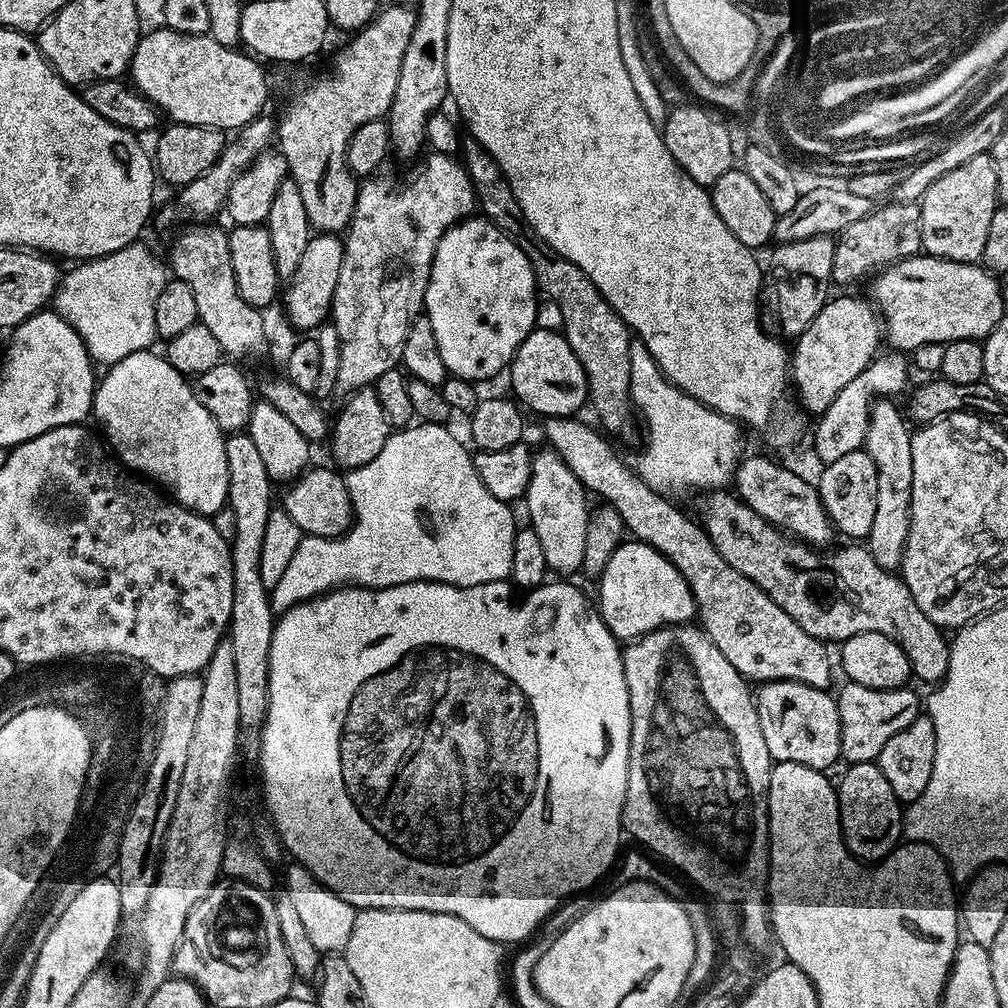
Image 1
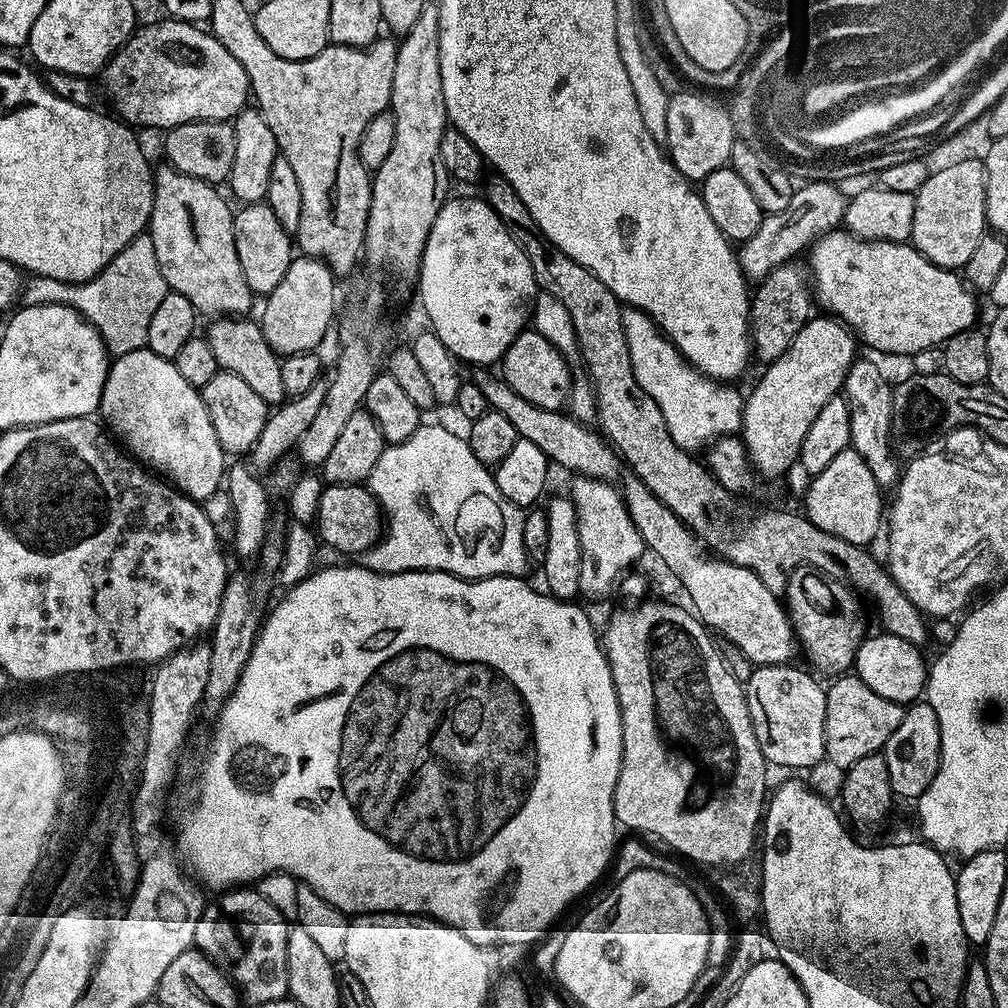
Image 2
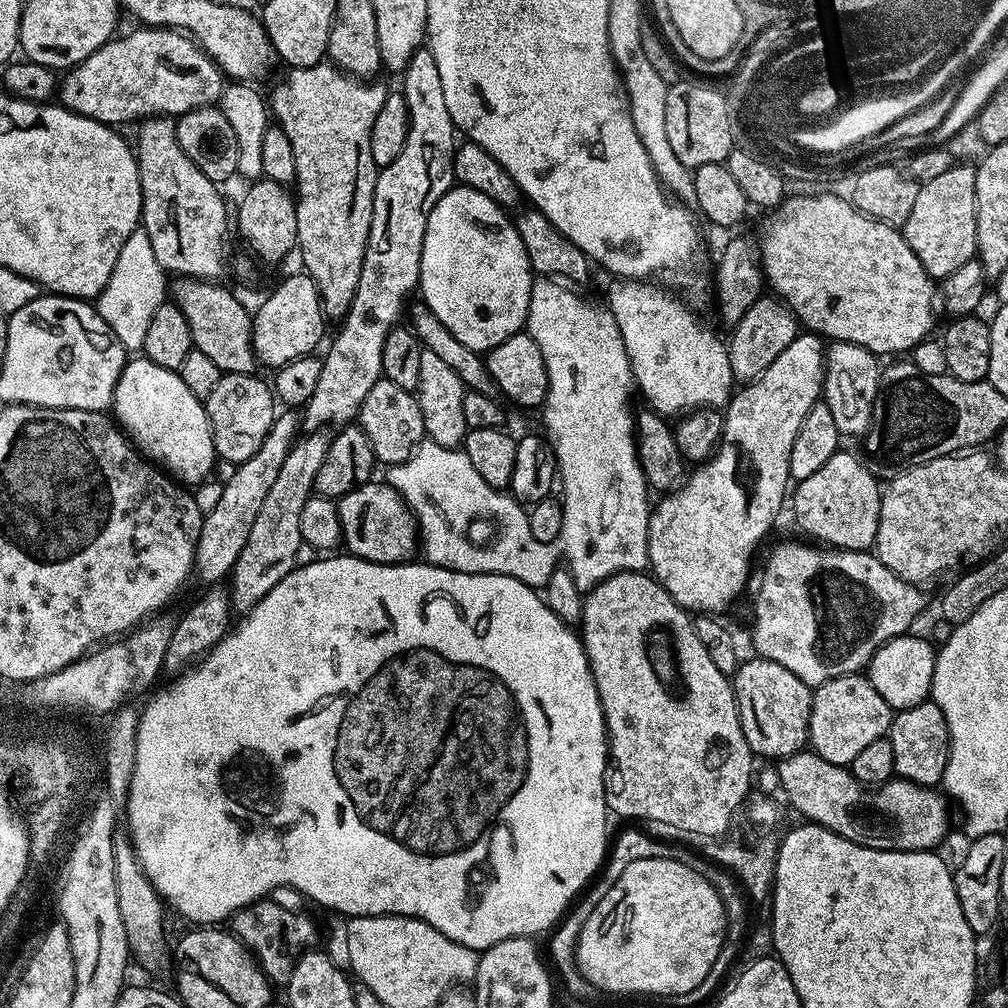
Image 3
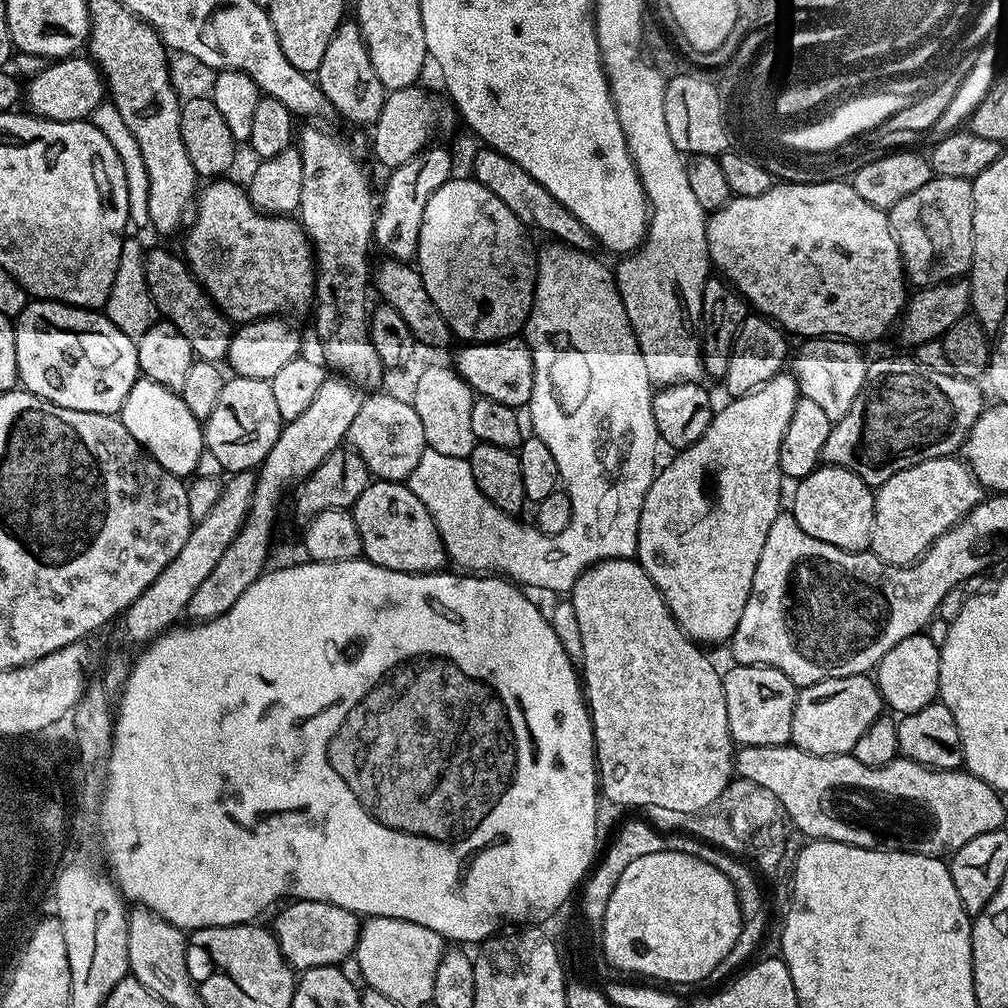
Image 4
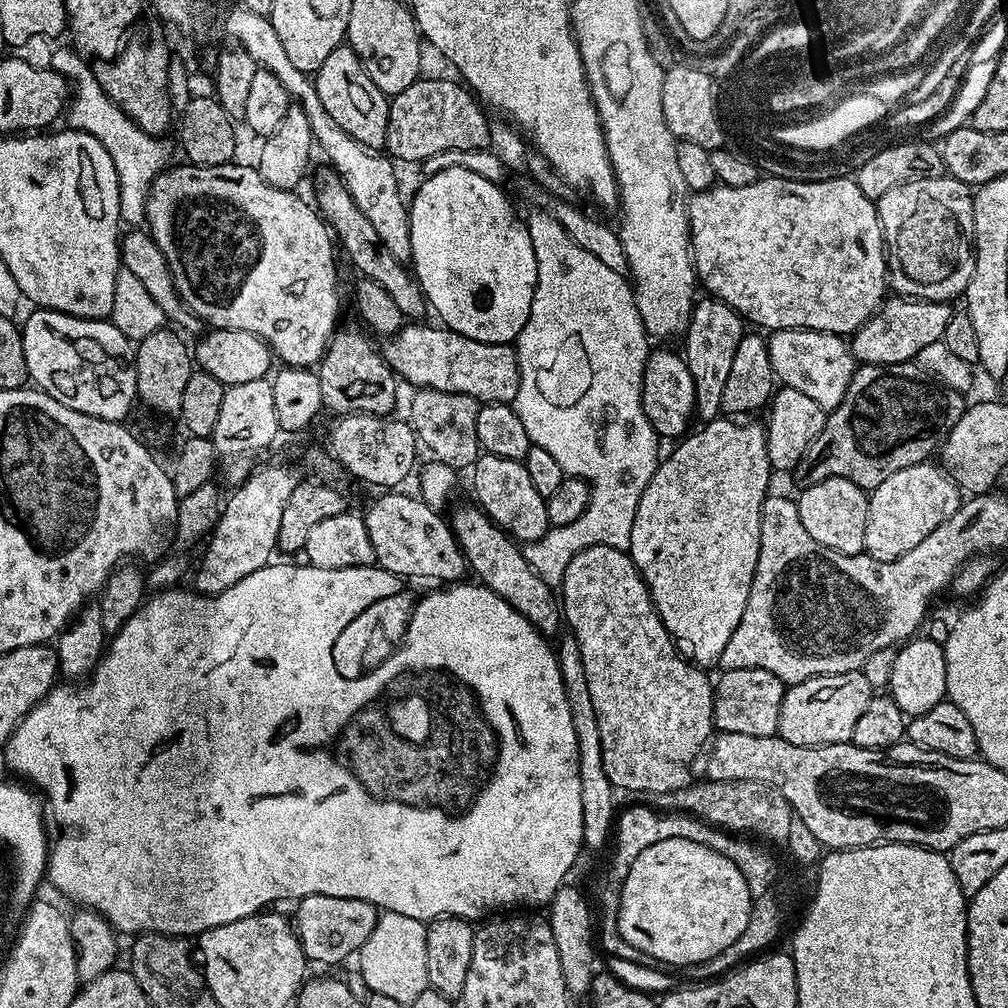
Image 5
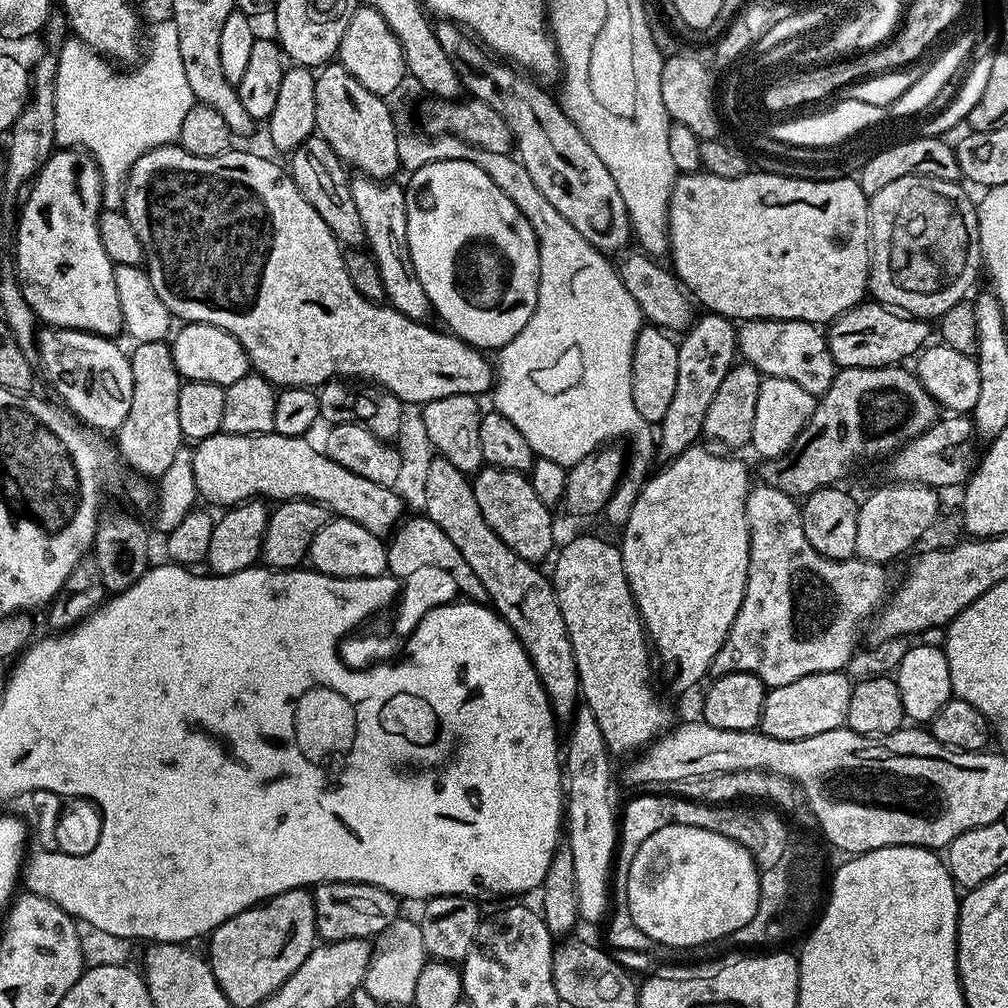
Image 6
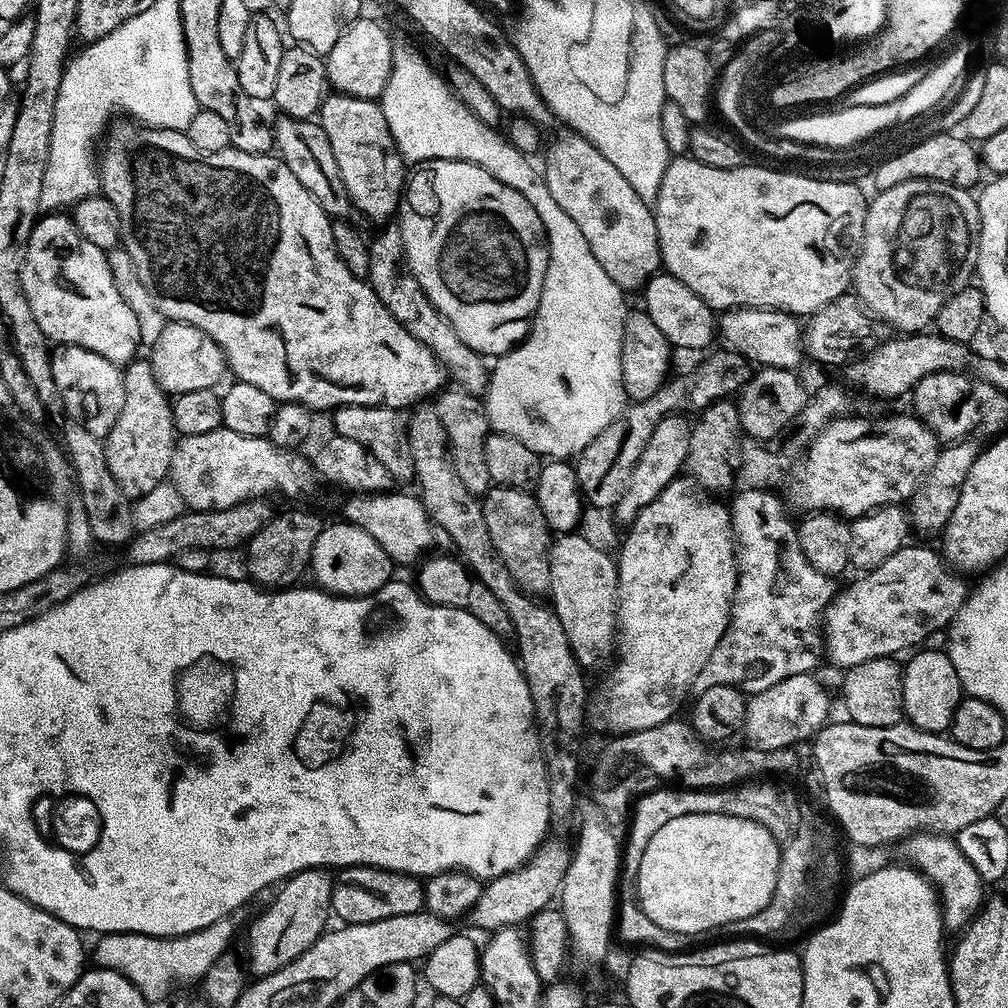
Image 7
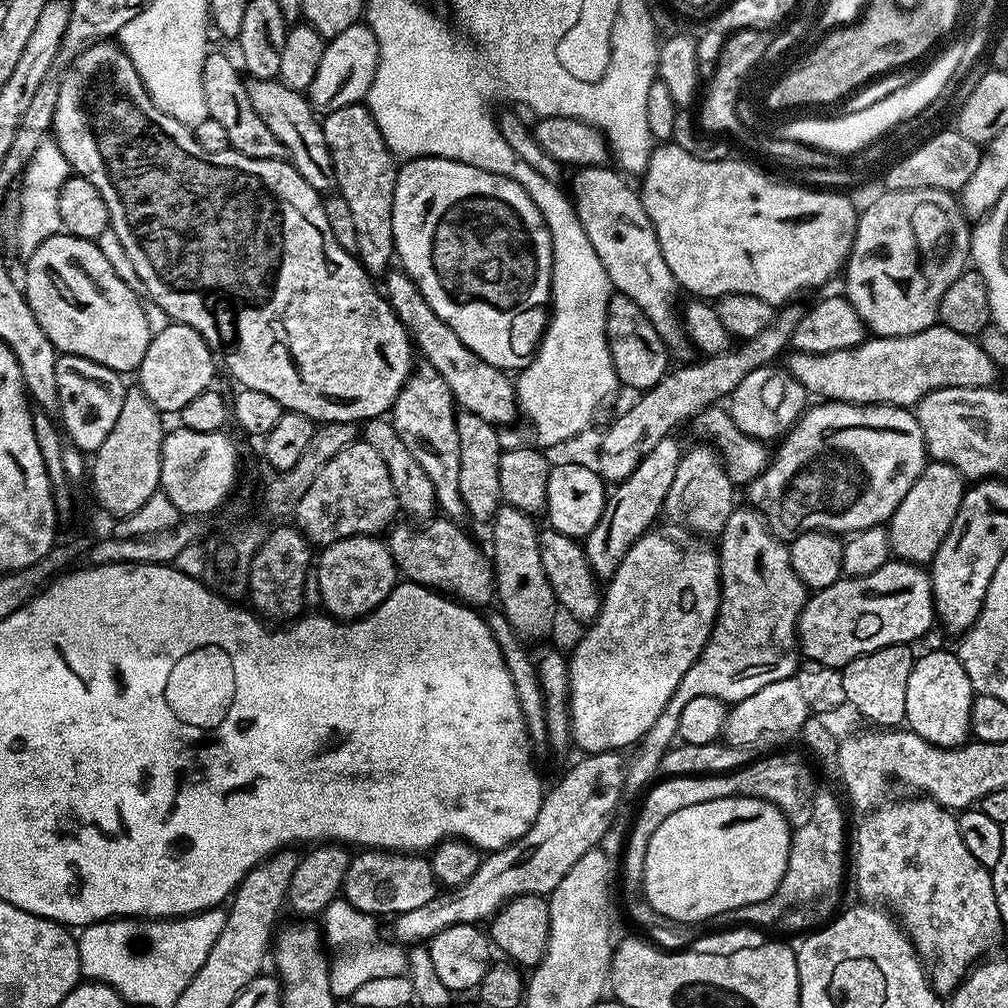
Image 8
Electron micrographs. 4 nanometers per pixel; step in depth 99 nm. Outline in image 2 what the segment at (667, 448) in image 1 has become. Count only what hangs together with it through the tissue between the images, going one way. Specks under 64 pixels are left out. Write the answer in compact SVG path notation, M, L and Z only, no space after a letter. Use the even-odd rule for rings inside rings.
M625 307L622 326L626 346L630 350L634 378L638 378L638 386L642 386L642 390L646 390L646 394L658 402L658 410L662 410L662 418L666 418L670 438L674 438L678 446L689 450L703 449L709 442L743 429L745 397L742 392L740 396L736 386L717 382L693 368L642 310Z

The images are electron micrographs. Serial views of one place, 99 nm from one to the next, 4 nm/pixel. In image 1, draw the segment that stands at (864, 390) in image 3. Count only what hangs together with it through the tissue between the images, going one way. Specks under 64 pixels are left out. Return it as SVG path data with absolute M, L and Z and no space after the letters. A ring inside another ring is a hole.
M880 398L873 403L863 451L874 458L874 466L878 470L878 510L874 510L874 526L870 526L866 546L870 554L874 554L874 562L878 562L878 566L896 570L904 557L904 547L910 530L914 457L910 451L912 432L908 428L909 421L902 412L900 417L899 410L892 403L888 398Z

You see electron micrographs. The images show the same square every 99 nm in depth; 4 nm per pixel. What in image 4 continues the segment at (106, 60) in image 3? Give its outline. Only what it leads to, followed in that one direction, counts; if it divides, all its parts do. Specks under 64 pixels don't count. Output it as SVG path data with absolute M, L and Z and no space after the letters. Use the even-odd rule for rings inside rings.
M73 54L49 64L52 65L26 84L27 111L43 120L88 120L92 111L106 100L106 85L99 68L84 54Z

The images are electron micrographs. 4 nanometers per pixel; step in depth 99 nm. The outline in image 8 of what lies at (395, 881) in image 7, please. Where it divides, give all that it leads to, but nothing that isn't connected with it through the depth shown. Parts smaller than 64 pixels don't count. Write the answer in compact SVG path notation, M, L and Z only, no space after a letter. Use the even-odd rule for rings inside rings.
M387 850L357 851L346 870L342 889L343 899L348 900L350 906L377 918L418 910L418 906L426 906L437 894L438 885L427 855Z

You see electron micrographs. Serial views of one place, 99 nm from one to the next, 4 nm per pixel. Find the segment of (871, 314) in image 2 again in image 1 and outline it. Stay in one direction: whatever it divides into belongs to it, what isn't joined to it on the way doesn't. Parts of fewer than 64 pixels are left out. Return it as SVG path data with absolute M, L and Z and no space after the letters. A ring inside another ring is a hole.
M917 254L909 260L900 260L877 271L871 277L872 296L870 300L882 317L882 328L891 347L901 354L911 354L918 346L927 344L949 344L955 340L983 341L998 326L1006 314L1004 292L995 275L979 263L963 264L943 260L937 256Z

